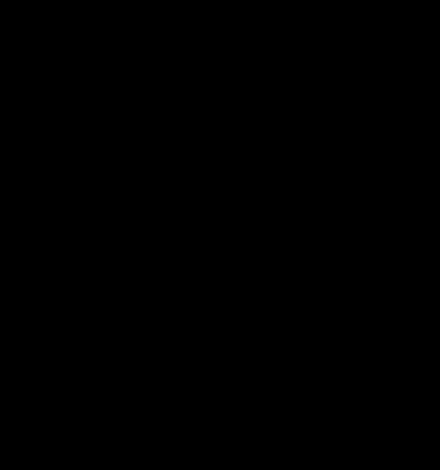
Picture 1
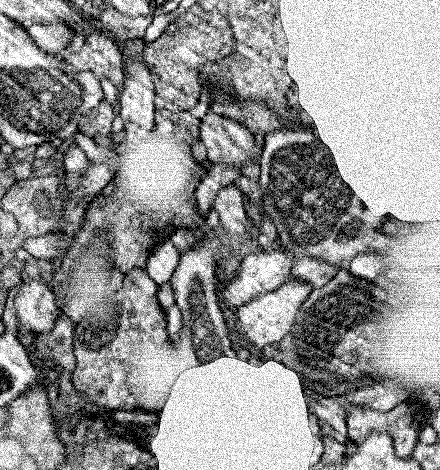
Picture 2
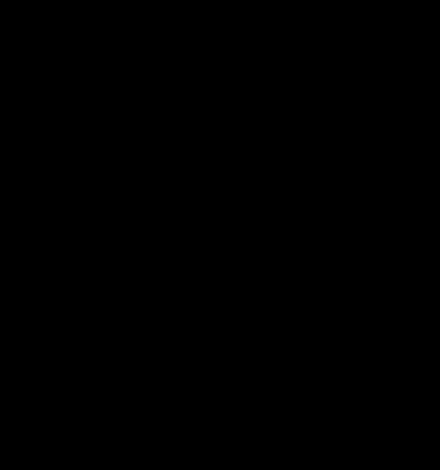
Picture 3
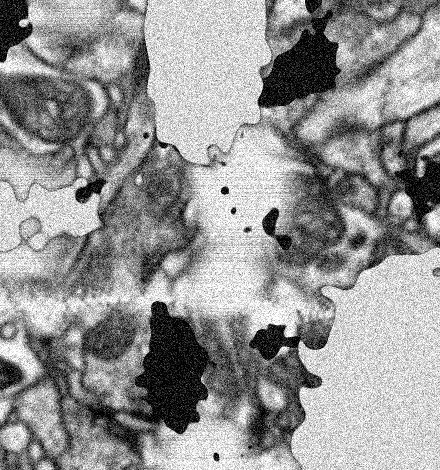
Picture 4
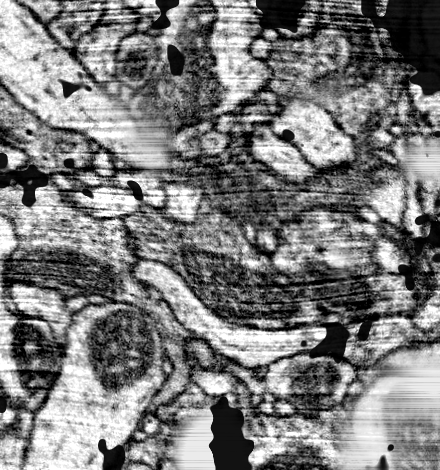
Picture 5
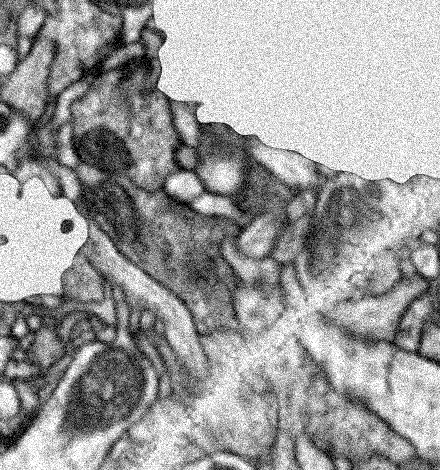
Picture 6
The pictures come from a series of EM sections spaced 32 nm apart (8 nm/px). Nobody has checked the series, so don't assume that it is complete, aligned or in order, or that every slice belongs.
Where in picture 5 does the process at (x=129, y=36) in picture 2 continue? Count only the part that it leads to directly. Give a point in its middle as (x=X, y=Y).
(x=48, y=303)

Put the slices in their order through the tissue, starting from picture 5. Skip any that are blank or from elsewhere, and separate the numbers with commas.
5, 6, 4, 2

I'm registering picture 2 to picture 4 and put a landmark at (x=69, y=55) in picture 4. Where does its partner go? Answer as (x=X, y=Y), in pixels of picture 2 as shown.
(x=68, y=47)

